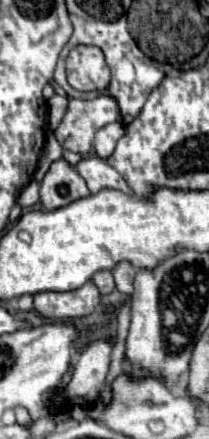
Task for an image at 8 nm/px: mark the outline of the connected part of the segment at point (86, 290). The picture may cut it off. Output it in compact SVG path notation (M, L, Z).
M86 282L82 288L70 292L38 292L34 296L34 308L44 318L70 320L88 316L100 302L98 288L94 282Z

